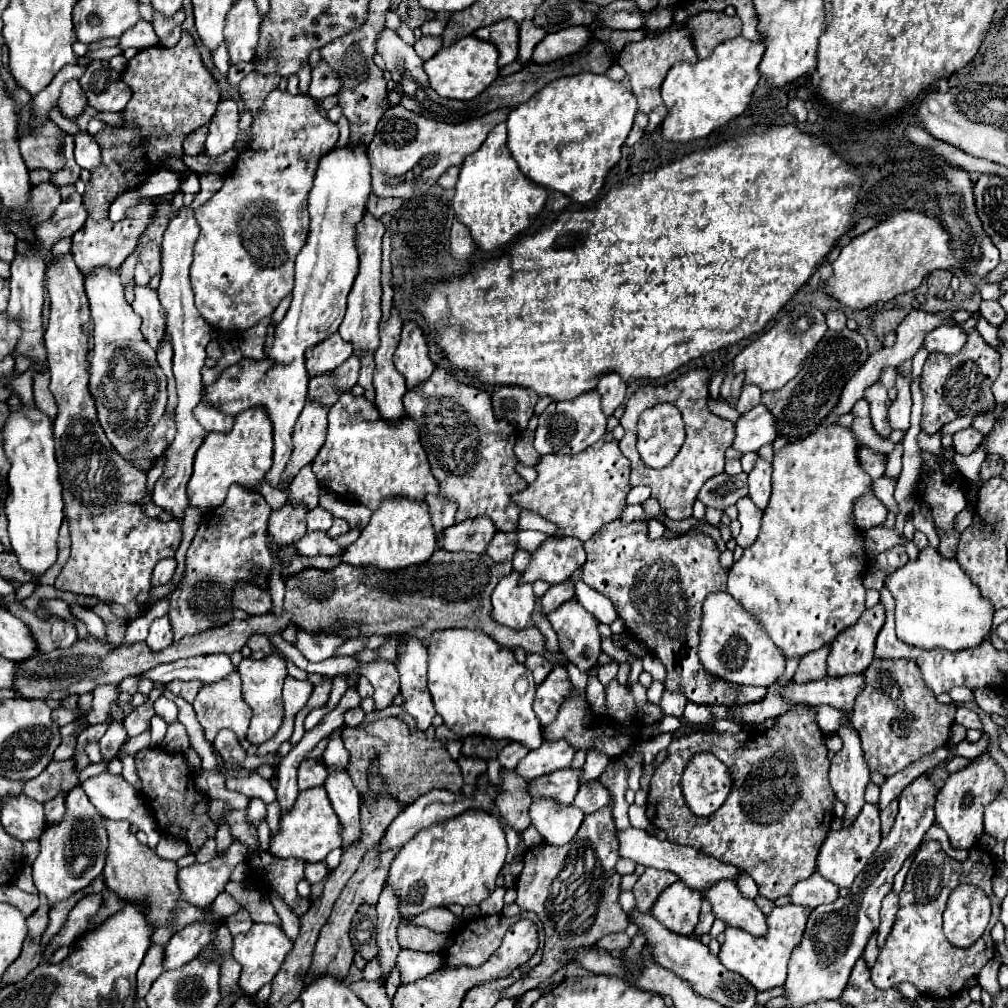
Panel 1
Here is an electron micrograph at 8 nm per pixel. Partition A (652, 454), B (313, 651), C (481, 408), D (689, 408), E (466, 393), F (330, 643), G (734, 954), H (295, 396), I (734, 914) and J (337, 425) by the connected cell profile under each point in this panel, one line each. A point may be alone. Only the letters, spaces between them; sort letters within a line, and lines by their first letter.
A
B F
C E
D
G
H
I
J

